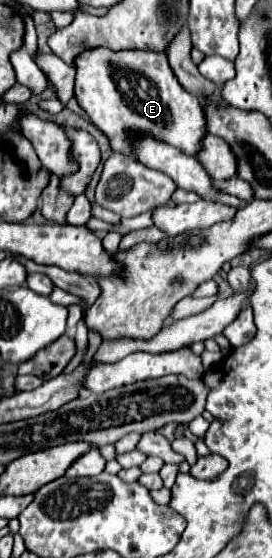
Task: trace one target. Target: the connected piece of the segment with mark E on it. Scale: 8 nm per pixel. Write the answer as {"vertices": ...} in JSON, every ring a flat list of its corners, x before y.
{"vertices":[[104,47,90,49,78,55,76,59,76,99,78,105,88,113,90,121,108,137,112,151,126,153,126,157,134,157,134,149,130,149,130,141,126,137,130,133,154,133,154,137,182,149,186,155,196,157,198,141,206,137,206,113,200,101,186,93,182,85,178,85,178,79,174,77,174,71,170,69,170,63,166,61,164,53,154,51,110,51]]}

